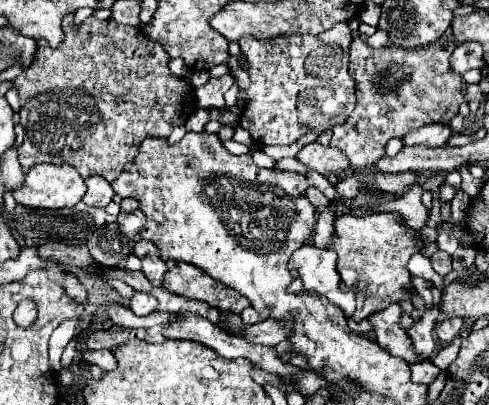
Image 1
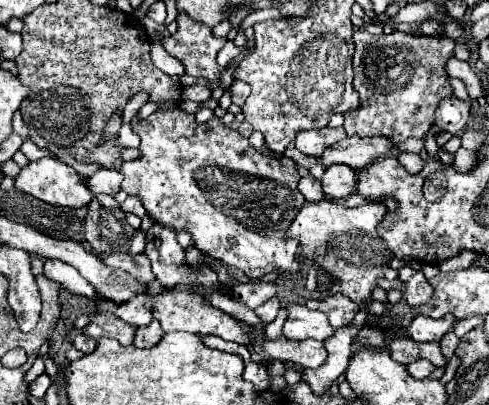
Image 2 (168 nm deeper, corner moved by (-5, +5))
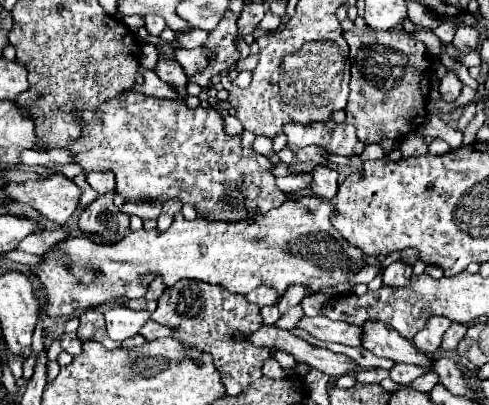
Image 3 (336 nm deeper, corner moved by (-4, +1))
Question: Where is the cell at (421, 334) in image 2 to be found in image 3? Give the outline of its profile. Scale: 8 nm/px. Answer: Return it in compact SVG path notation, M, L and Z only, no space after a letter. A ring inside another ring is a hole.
M436 316L436 318L428 320L426 328L420 330L420 332L414 336L414 340L412 340L414 346L420 348L422 352L428 352L428 354L436 352L436 350L440 348L442 334L450 328L450 324L452 324L452 322L450 322L448 318L444 318L444 316Z

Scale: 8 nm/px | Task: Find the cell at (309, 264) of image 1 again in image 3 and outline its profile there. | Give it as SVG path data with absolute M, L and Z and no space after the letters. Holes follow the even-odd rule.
M366 322L364 326L364 348L380 358L390 358L394 362L414 364L424 368L424 372L432 370L434 358L420 352L410 340L402 338L390 324Z

